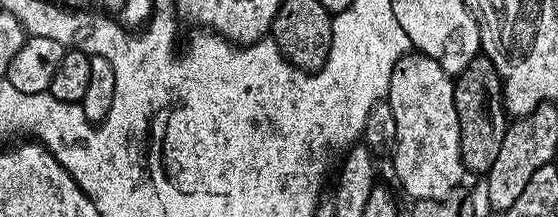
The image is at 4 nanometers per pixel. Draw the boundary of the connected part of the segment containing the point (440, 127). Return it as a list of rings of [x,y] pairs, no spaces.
[[[409,51],[394,67],[390,75],[390,87],[386,104],[390,111],[394,111],[394,123],[398,127],[396,136],[396,152],[391,154],[390,162],[396,168],[396,177],[400,185],[416,201],[426,199],[443,200],[457,192],[460,180],[466,177],[466,170],[462,163],[462,151],[460,150],[460,124],[458,123],[458,111],[454,103],[454,81],[434,59],[430,59],[424,53]]]

